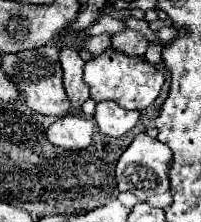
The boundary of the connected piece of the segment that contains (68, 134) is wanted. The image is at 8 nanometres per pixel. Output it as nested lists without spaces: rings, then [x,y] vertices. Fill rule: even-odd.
[[[78,115],[60,117],[46,131],[48,141],[52,145],[68,149],[68,151],[86,149],[92,141],[92,133],[94,133],[94,123],[90,119],[78,117]]]

